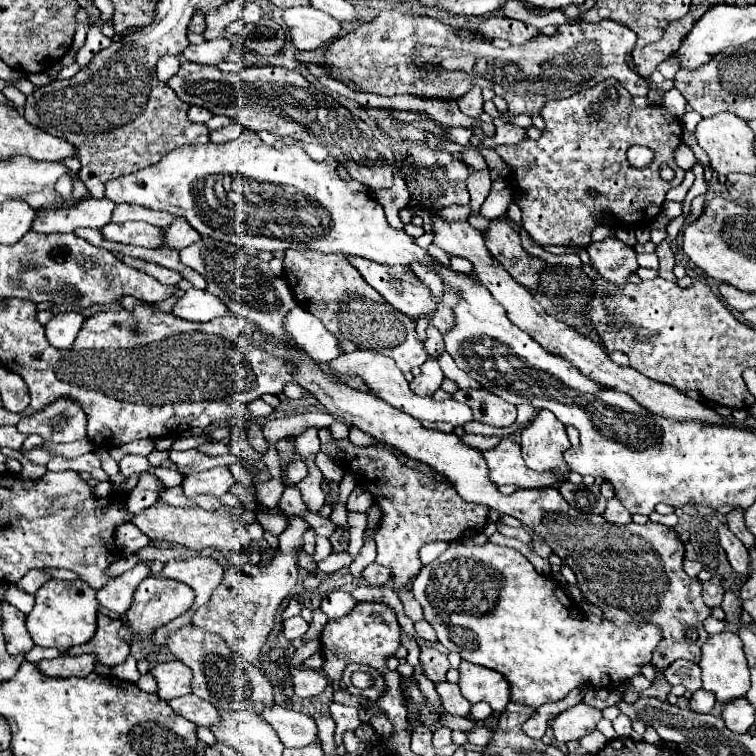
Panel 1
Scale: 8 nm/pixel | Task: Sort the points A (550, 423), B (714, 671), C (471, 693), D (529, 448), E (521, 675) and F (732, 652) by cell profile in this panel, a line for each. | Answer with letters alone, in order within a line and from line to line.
A D
B F
C
E

